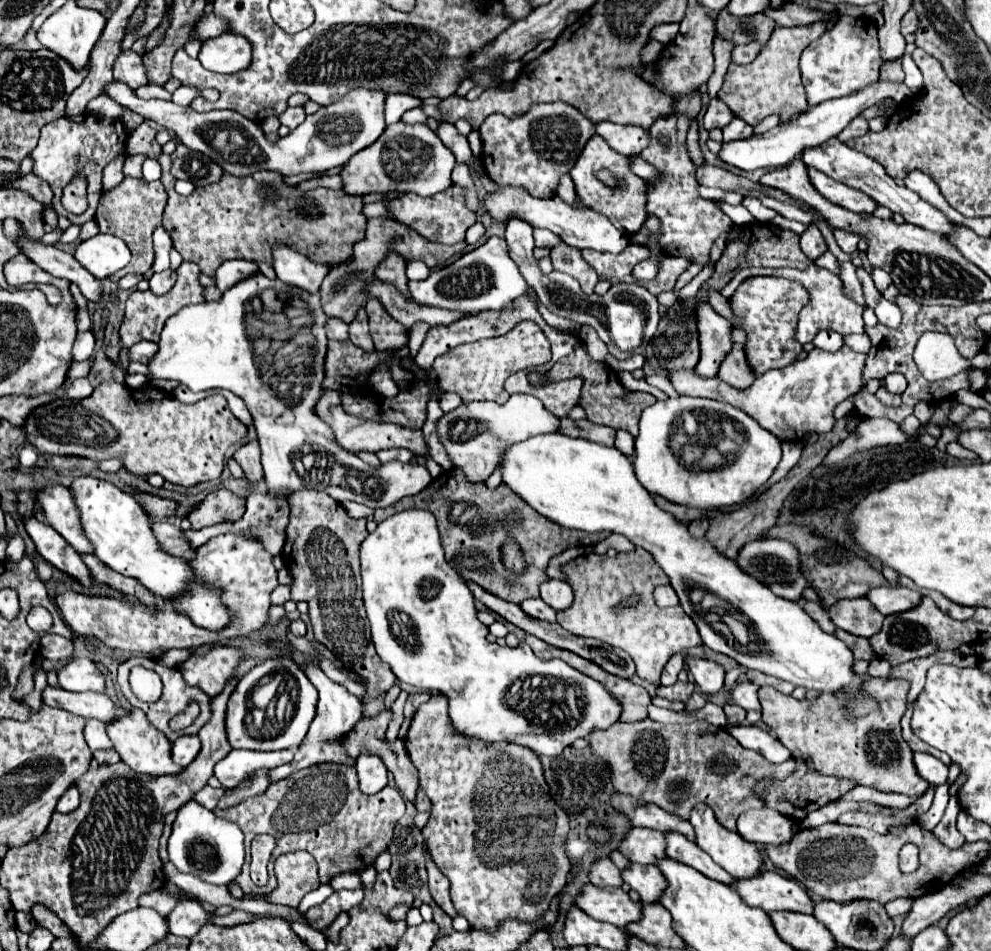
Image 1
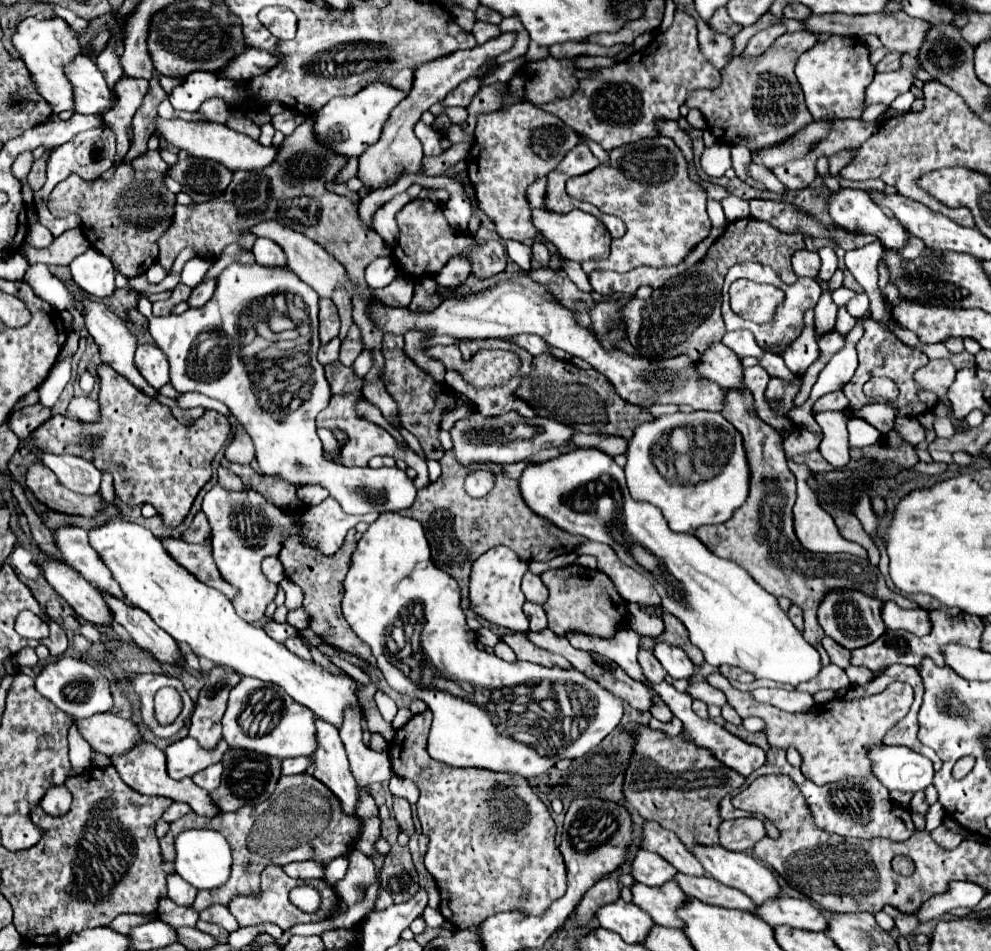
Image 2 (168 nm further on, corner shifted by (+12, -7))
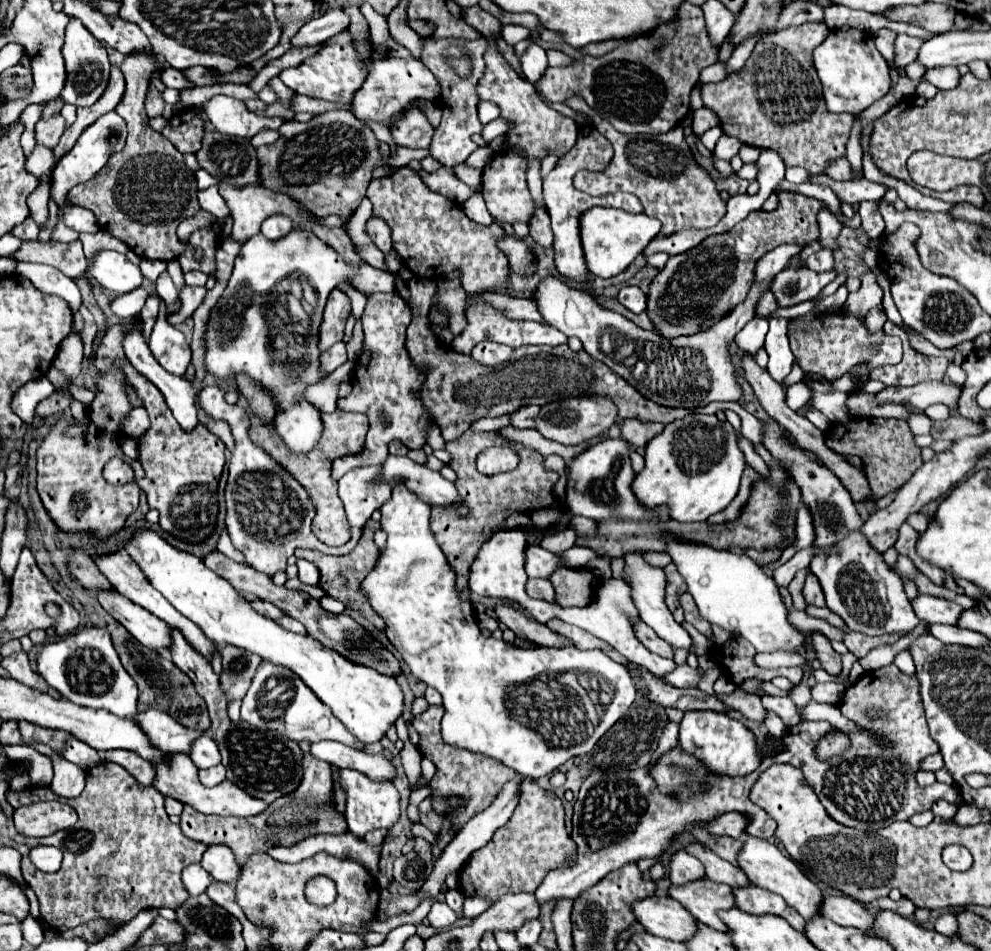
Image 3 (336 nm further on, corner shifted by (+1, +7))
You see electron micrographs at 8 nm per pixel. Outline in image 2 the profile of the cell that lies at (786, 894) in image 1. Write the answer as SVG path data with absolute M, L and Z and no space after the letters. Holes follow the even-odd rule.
M778 896L778 900L766 900L766 904L756 906L754 916L766 920L772 928L776 926L792 926L800 930L814 930L822 932L826 930L828 914L812 904L810 900L798 900L790 896Z

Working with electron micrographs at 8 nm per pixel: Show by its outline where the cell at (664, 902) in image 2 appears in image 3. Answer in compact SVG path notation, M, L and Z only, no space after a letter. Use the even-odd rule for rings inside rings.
M705 878L699 882L691 882L687 886L673 886L669 890L669 896L679 900L705 926L713 930L729 932L725 922L721 922L721 918L717 916L719 910L731 910L737 906L733 898L733 890L729 886Z

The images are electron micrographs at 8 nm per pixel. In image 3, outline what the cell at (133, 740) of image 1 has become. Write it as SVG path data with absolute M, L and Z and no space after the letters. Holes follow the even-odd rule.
M171 754L169 762L163 764L155 764L153 766L157 776L155 776L155 788L169 798L175 798L191 808L195 808L201 814L215 814L215 816L239 816L239 818L247 818L247 816L255 816L261 814L261 810L267 808L267 802L261 802L259 798L253 798L249 794L245 794L241 788L233 786L233 782L223 780L221 784L207 788L199 782L197 778L197 766L193 766L193 760L185 754Z

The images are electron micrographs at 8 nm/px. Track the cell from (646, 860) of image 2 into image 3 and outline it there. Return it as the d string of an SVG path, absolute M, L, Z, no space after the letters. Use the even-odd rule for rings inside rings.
M677 852L671 858L671 870L669 870L669 878L675 886L683 886L689 882L697 882L705 878L705 868L701 866L701 862L687 854L687 852Z

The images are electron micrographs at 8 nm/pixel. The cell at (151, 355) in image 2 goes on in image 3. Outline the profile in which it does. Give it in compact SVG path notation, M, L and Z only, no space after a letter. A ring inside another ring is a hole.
M164 301L159 306L159 318L153 328L149 348L151 348L153 356L157 358L157 362L165 370L169 370L177 376L183 376L187 366L191 364L191 348L189 348L185 336L167 322Z

